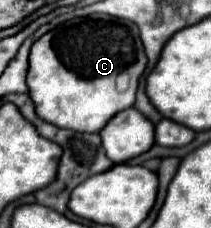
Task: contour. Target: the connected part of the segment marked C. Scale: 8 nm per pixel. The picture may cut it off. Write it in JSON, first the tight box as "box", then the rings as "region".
{"box":[27,16,147,132],"region":[[[111,16],[73,18],[43,34],[31,46],[27,86],[35,112],[45,122],[79,132],[99,132],[119,110],[135,102],[147,56],[133,22]]]}

